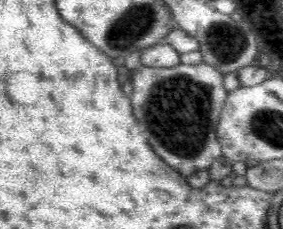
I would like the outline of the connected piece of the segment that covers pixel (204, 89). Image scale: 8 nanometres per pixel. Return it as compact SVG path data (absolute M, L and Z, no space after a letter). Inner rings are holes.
M204 62L196 65L178 64L174 67L154 68L140 66L133 70L132 87L134 93L130 95L134 115L138 117L138 125L144 131L148 143L154 147L154 151L184 178L188 179L195 171L208 170L214 160L223 155L216 137L219 117L224 107L225 99L229 94L222 83L224 75L220 74L214 66Z

